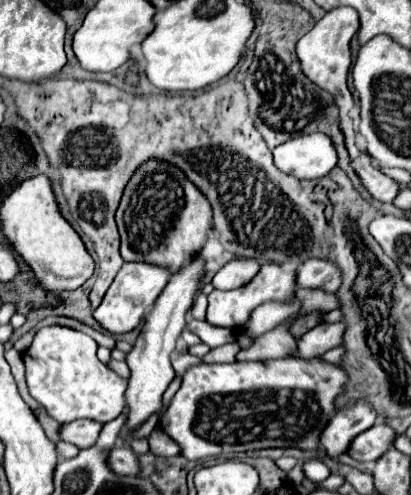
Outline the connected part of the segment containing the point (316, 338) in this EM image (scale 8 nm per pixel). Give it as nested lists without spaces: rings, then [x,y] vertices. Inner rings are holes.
[[[342,322],[318,324],[306,336],[300,336],[296,340],[296,352],[292,356],[296,356],[296,358],[316,358],[316,356],[322,356],[324,352],[340,346],[344,328],[346,326]]]

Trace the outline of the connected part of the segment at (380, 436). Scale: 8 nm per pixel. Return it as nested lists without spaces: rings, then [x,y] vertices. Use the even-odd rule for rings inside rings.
[[[374,424],[372,428],[356,436],[356,440],[352,440],[346,454],[358,462],[376,462],[388,450],[392,440],[394,440],[394,430],[390,426]]]

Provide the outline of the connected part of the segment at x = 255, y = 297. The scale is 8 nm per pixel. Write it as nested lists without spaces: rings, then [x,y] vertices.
[[[262,264],[260,272],[246,286],[240,286],[236,290],[214,290],[208,296],[206,320],[212,326],[220,326],[220,328],[232,328],[232,330],[244,328],[248,316],[252,314],[252,308],[258,308],[268,300],[292,300],[292,296],[296,296],[296,286],[298,284],[294,270],[286,270],[284,266],[278,264]]]

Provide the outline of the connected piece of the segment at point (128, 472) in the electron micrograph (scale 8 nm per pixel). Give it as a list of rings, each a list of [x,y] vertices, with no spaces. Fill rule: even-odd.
[[[112,448],[108,454],[108,466],[118,476],[132,476],[138,472],[138,456],[132,452],[132,448]]]

